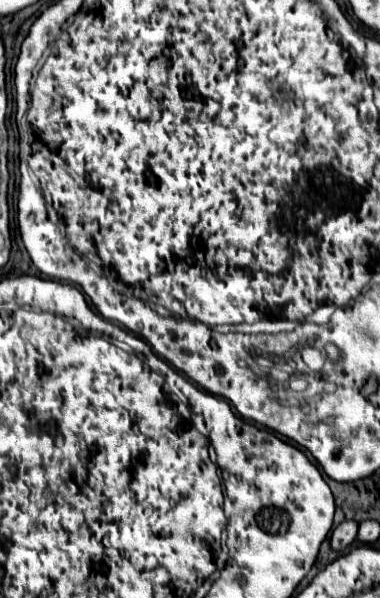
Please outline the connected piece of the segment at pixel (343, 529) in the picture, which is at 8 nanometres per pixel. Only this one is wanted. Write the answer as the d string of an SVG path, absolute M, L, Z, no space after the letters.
M346 520L346 522L338 524L330 536L332 548L334 550L346 550L356 540L356 528L358 528L356 520Z

